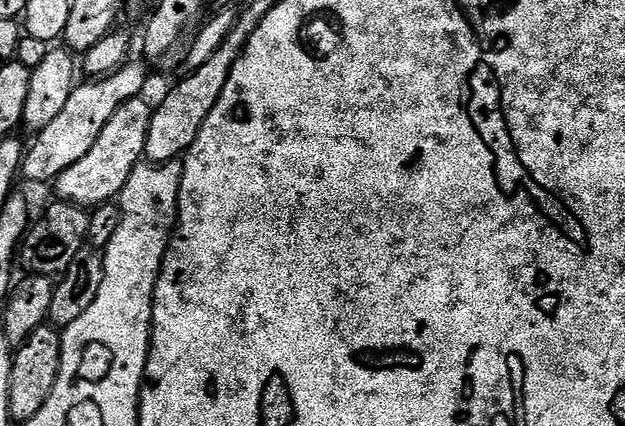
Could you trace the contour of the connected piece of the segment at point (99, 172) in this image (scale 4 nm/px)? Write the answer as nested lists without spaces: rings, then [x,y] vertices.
[[[138,97],[121,104],[121,108],[113,112],[113,120],[109,120],[101,136],[97,136],[97,144],[93,144],[93,149],[55,179],[53,189],[59,193],[56,195],[62,201],[72,202],[84,208],[94,208],[118,199],[133,168],[138,166],[144,157],[143,149],[149,136],[153,106],[152,103],[143,101],[142,97]]]

